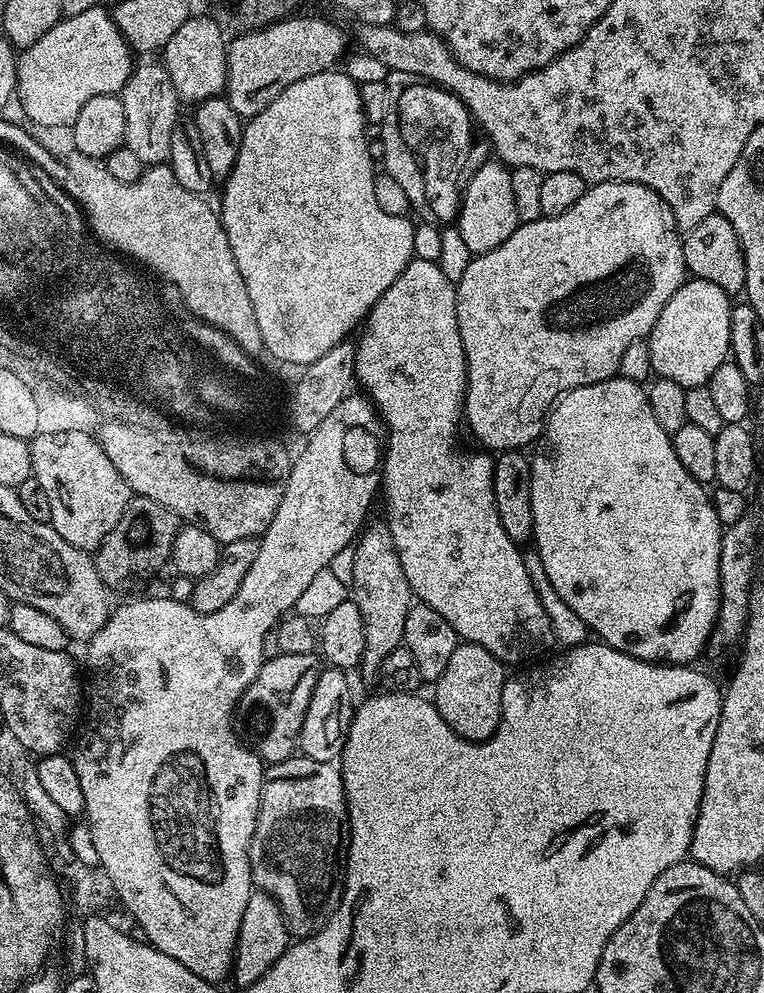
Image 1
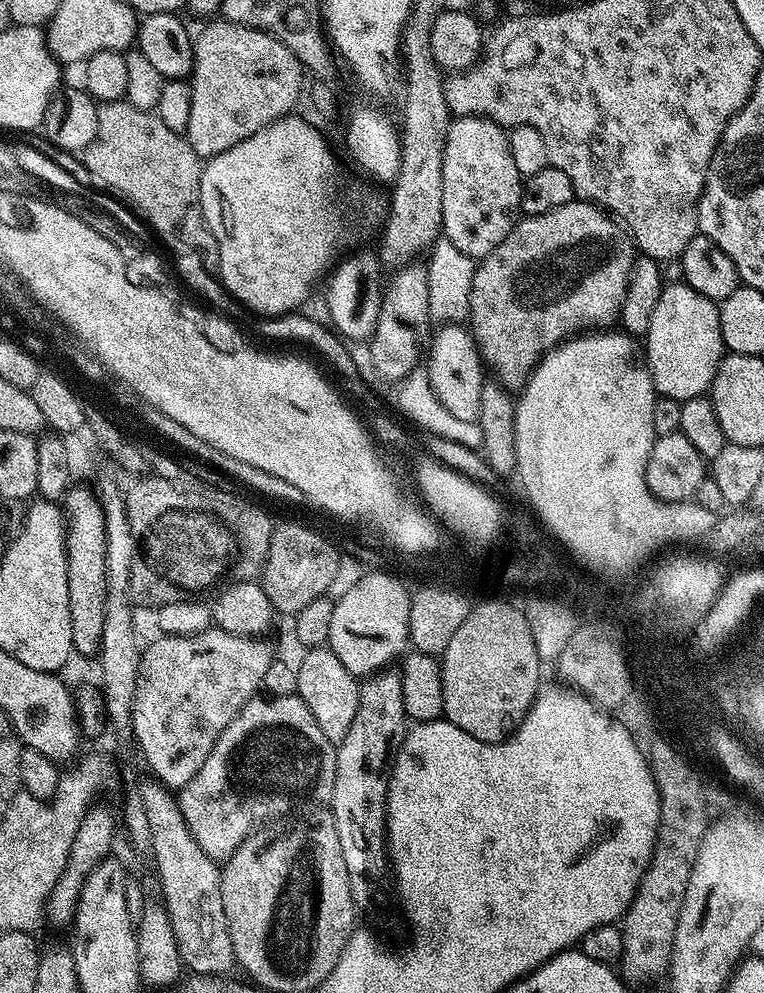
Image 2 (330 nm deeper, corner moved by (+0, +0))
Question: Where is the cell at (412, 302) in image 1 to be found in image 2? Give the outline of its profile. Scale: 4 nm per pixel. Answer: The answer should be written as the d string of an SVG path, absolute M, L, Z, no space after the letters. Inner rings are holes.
M444 322L437 328L440 329L433 334L432 345L429 348L427 345L426 348L426 371L430 378L430 386L438 402L442 402L442 406L446 406L446 410L450 410L454 418L462 422L477 422L482 386L486 381L486 365L476 348L476 339L460 322Z

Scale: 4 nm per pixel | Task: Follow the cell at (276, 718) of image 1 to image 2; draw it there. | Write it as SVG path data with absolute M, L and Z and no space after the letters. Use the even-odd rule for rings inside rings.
M253 696L244 703L230 726L222 730L206 762L202 762L202 770L194 774L185 788L179 789L179 806L190 834L211 860L229 860L246 837L269 822L279 821L279 816L295 804L304 804L307 800L331 801L336 777L336 750L337 745L331 744L326 734L322 734L318 722L314 722L314 714L310 714L300 696Z

